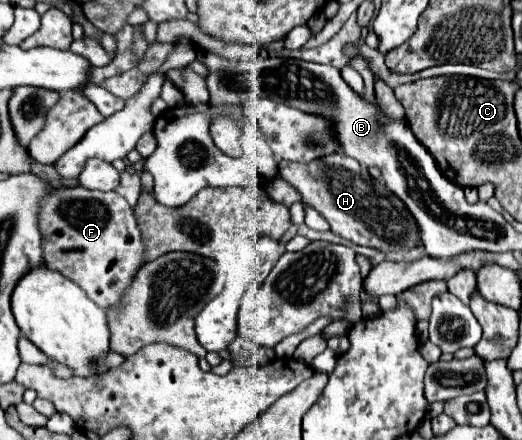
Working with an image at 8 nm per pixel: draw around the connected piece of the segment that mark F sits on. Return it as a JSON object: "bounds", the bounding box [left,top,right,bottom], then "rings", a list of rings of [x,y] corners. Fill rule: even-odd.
{"bounds":[40,186,146,310],"rings":[[[82,186],[54,190],[50,196],[44,198],[40,210],[40,232],[44,264],[48,268],[58,270],[76,284],[80,284],[102,310],[120,308],[124,294],[132,284],[132,278],[138,274],[138,268],[146,262],[146,246],[142,242],[142,234],[136,224],[132,206],[118,192],[100,192]]]}

